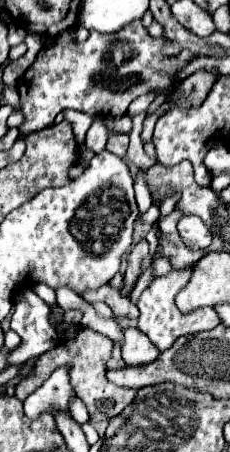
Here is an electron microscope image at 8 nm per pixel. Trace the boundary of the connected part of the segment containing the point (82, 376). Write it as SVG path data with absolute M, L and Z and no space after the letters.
M82 329L78 331L78 335L70 341L62 341L58 347L54 347L52 351L44 353L38 363L34 365L32 373L22 379L16 385L16 397L18 399L26 399L50 373L52 369L60 367L60 365L70 365L70 379L72 379L72 387L76 397L80 397L90 413L90 421L102 421L102 419L112 419L116 417L136 395L134 389L126 389L126 387L118 387L114 383L110 383L106 379L106 361L110 359L110 351L112 351L112 341L96 331L90 329Z

